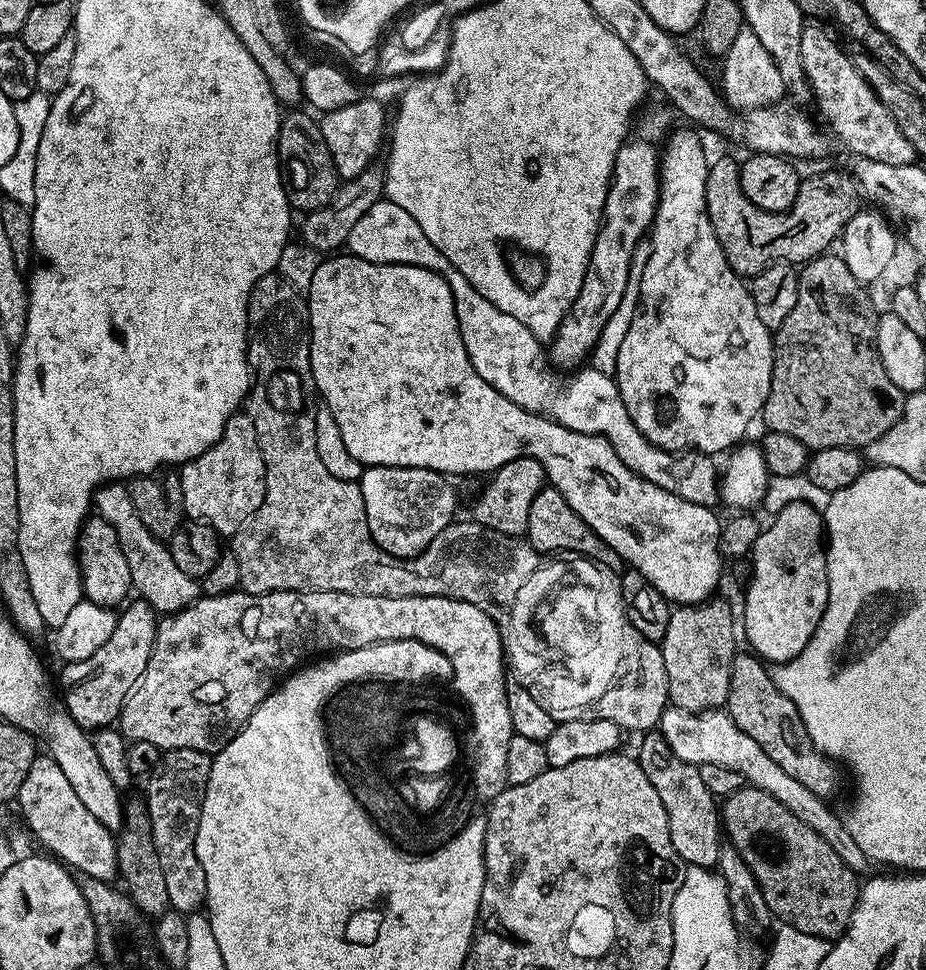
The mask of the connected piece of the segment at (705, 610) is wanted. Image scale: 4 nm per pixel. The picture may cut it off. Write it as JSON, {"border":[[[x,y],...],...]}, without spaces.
{"border":[[[709,598],[701,604],[673,607],[666,638],[659,641],[666,662],[666,682],[671,707],[687,712],[710,712],[727,705],[730,690],[730,666],[738,655],[738,624],[732,621],[732,608],[724,600]]]}

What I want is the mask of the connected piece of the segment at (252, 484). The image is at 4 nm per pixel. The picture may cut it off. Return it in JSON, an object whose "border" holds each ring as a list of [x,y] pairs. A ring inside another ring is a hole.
{"border":[[[240,410],[231,416],[222,430],[222,438],[210,450],[189,460],[179,473],[185,517],[200,520],[215,532],[235,534],[262,506],[264,497],[264,459],[247,411]]]}

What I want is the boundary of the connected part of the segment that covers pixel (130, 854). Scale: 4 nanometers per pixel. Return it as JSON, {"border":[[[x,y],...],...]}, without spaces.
{"border":[[[147,799],[128,800],[124,806],[124,823],[120,825],[116,842],[117,873],[124,880],[123,887],[139,913],[157,918],[169,909],[169,894],[162,864],[154,847],[154,834],[150,826]]]}

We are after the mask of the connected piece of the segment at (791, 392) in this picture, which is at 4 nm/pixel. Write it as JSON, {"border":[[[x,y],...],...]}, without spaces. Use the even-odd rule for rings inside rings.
{"border":[[[839,254],[815,256],[813,260],[808,261],[799,269],[798,275],[800,278],[798,302],[794,306],[794,310],[790,310],[790,318],[786,318],[786,322],[782,322],[782,326],[775,329],[774,332],[772,389],[768,397],[762,401],[762,421],[764,420],[765,424],[763,427],[770,432],[790,434],[790,438],[798,438],[798,442],[802,442],[809,450],[833,448],[834,446],[857,450],[867,449],[870,442],[882,438],[882,434],[886,434],[886,430],[890,430],[890,426],[894,426],[894,422],[900,420],[900,415],[904,413],[906,399],[905,393],[900,392],[898,386],[894,386],[894,382],[890,382],[890,378],[886,375],[886,369],[882,366],[882,358],[878,354],[878,342],[876,341],[878,307],[876,308],[875,302],[868,297],[869,289],[861,284],[858,278],[854,278],[854,274],[850,274],[850,266],[846,266],[846,262]]]}

